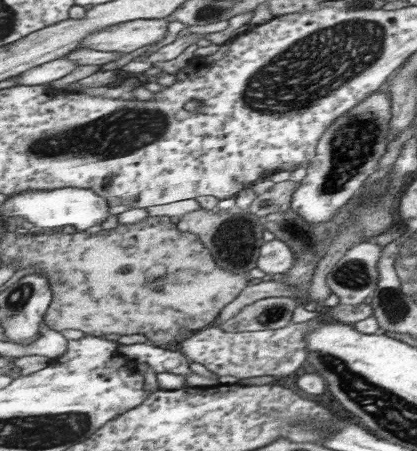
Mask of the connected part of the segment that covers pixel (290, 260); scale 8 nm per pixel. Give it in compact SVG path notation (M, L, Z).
M284 240L265 242L258 267L269 274L289 274L296 265L296 253Z

